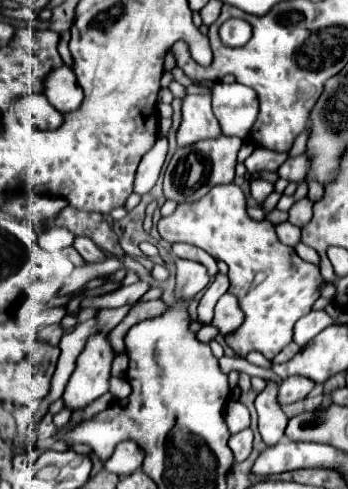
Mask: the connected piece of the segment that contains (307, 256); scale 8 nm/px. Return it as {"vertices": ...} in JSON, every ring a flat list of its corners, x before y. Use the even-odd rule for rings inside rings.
{"vertices":[[299,243,299,245,295,247,295,251,297,251,297,255,299,255,303,261,309,261,309,263,313,263,313,265,319,265,319,255,317,255,311,247]]}

